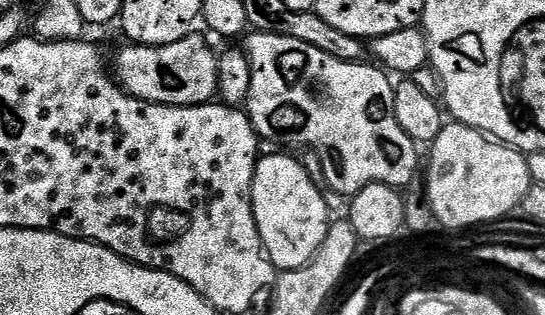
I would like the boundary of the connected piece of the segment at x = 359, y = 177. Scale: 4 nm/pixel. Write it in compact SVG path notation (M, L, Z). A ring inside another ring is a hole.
M253 31L244 41L245 55L251 63L251 91L247 112L253 130L262 142L274 141L277 147L306 145L314 149L317 161L321 164L321 173L325 176L324 184L342 193L345 199L352 199L368 185L408 187L411 179L418 176L419 149L407 131L399 127L399 119L395 119L395 85L386 70L373 63L340 61L319 51L319 47L299 43L299 39L283 35Z

